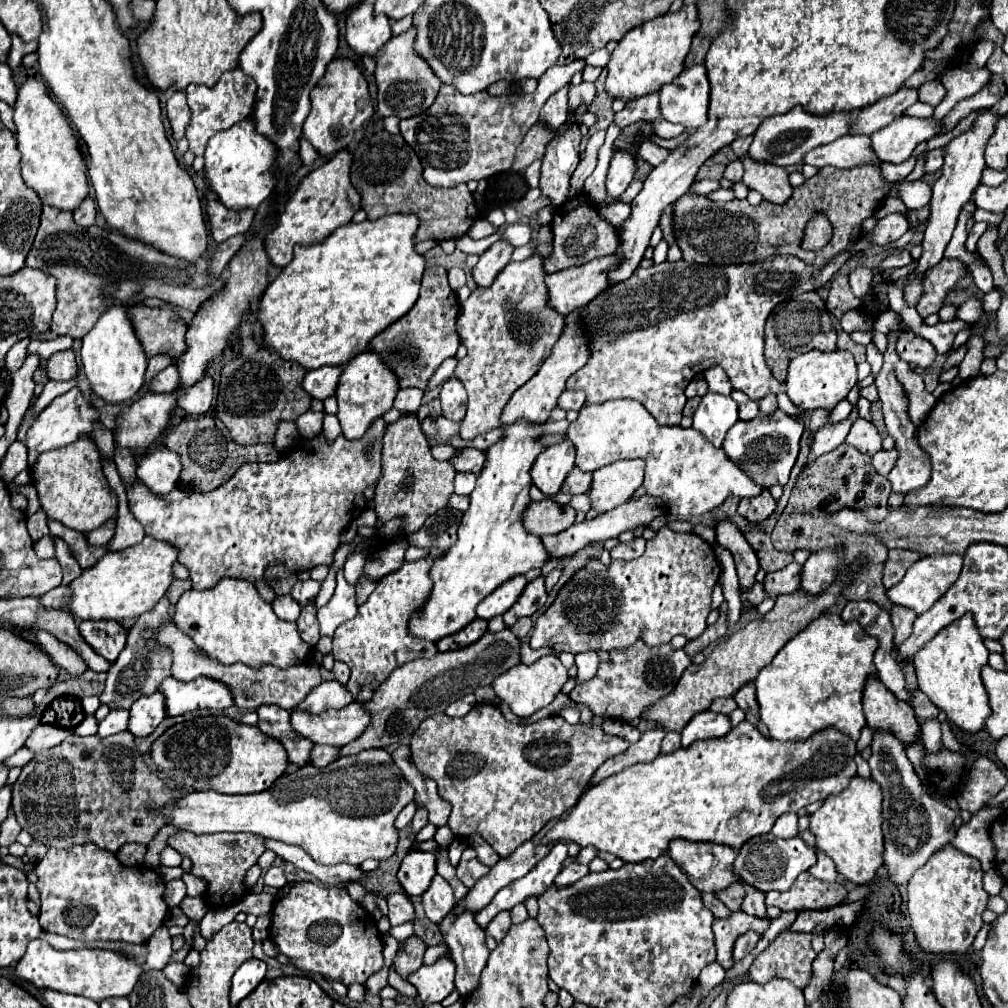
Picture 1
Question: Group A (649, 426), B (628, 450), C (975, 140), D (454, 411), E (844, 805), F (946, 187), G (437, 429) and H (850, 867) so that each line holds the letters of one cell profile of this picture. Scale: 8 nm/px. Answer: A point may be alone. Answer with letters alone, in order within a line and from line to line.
A B
C F
D
E H
G

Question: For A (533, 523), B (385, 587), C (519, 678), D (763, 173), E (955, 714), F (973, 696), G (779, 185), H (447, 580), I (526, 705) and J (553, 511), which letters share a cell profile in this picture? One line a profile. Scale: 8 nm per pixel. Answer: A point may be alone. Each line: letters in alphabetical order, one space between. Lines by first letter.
A J
B
C I
D G
E F
H

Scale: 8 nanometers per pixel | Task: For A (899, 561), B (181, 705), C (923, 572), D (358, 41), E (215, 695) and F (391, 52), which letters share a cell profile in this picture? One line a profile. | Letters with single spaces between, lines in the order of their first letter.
A
B E
C
D
F

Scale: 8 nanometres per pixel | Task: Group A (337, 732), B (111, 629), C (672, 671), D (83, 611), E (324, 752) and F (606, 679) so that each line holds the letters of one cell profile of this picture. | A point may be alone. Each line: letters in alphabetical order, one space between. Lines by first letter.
A
B
C F
D
E

